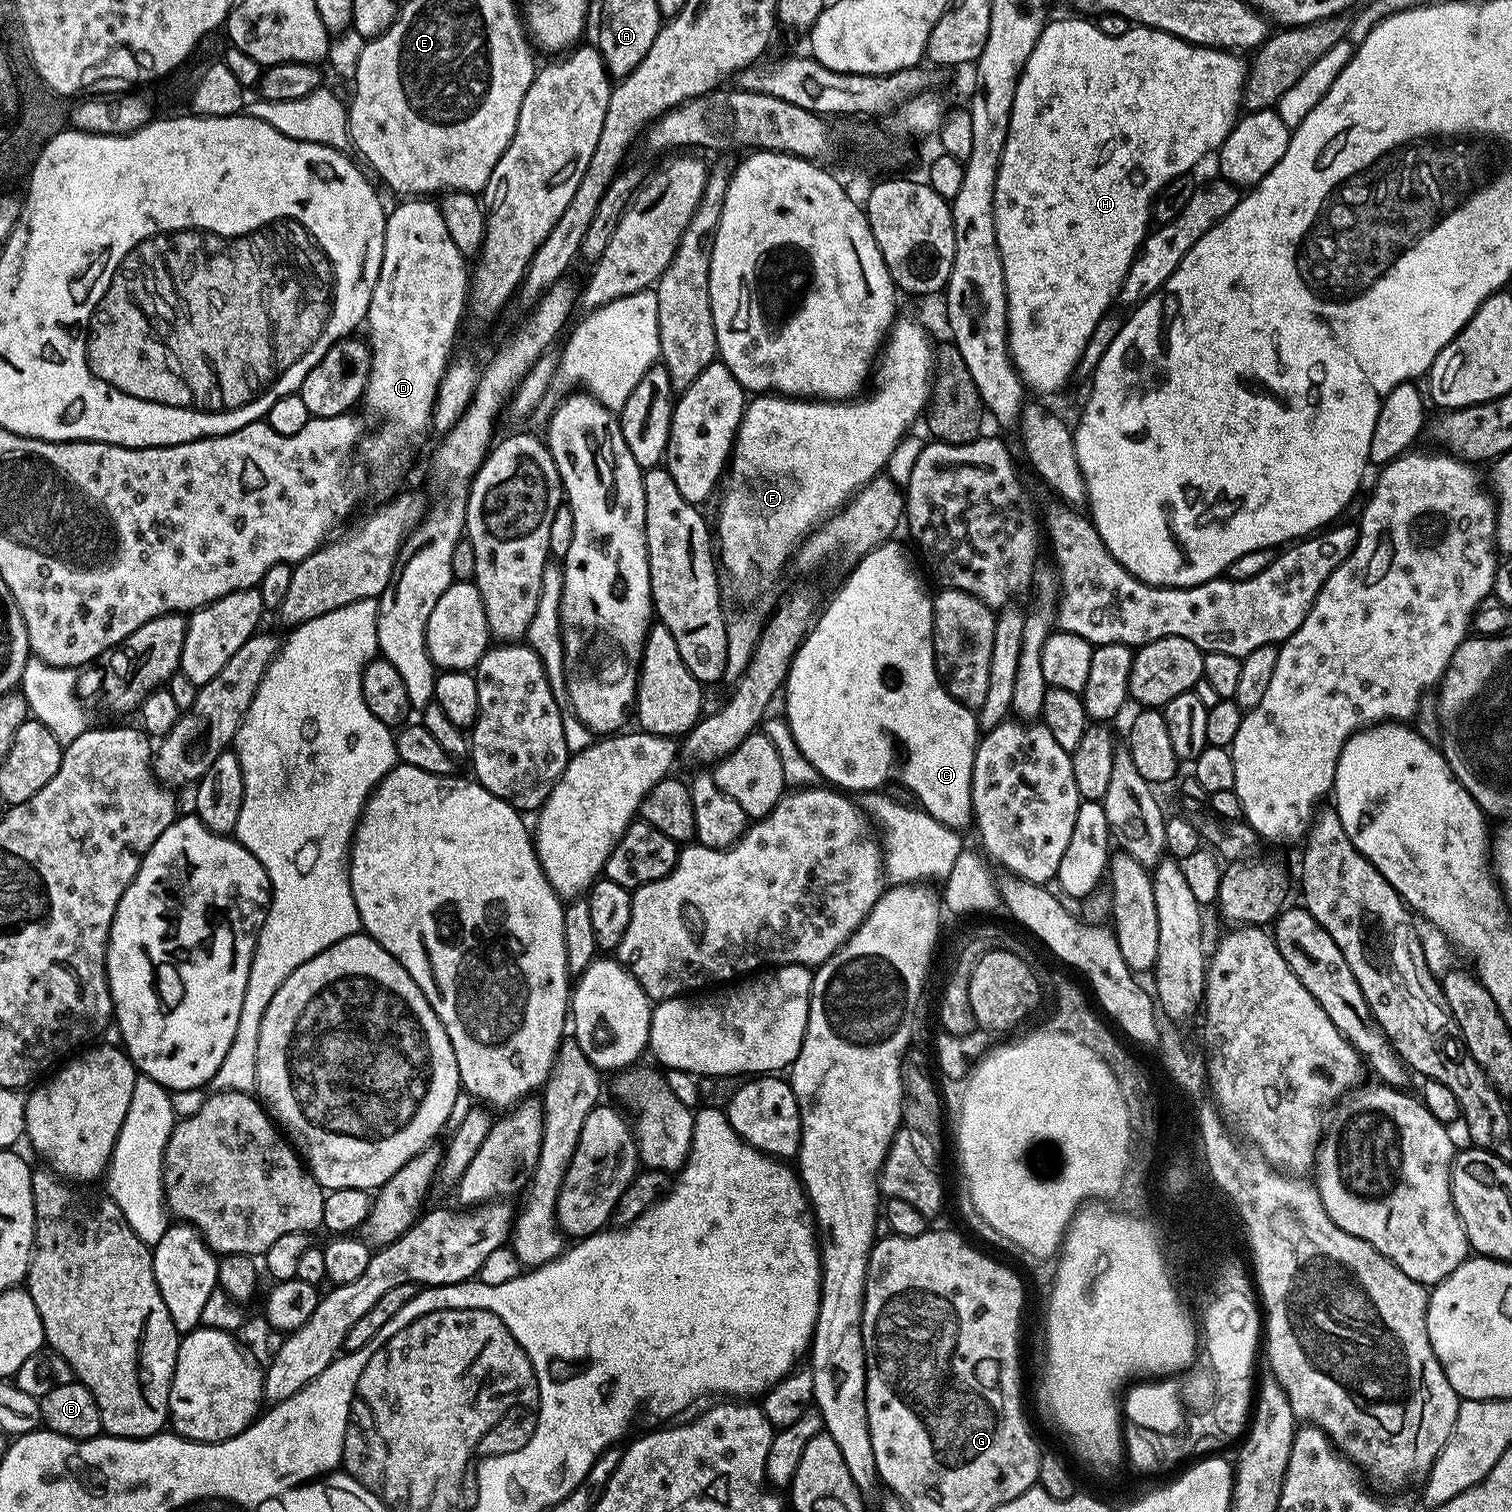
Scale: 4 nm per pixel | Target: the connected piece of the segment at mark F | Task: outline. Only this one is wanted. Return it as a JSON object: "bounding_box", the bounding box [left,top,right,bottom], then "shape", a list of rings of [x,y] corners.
{"bounding_box":[714,319,934,584],"shape":[[[897,319],[892,327],[888,329],[888,335],[878,353],[878,363],[874,368],[874,380],[880,388],[872,392],[865,400],[861,398],[847,398],[845,400],[819,400],[817,398],[793,398],[785,394],[760,394],[747,401],[744,409],[744,417],[740,423],[740,428],[736,431],[736,442],[730,457],[730,467],[726,472],[726,482],[728,489],[724,492],[724,497],[720,500],[720,513],[714,520],[714,544],[718,549],[718,564],[723,575],[728,576],[736,584],[756,584],[759,580],[768,580],[771,576],[776,576],[784,568],[787,560],[793,559],[797,548],[805,538],[816,531],[829,516],[835,515],[843,509],[844,505],[860,491],[865,488],[874,477],[881,475],[887,467],[890,454],[894,454],[894,446],[909,431],[908,428],[916,419],[925,415],[928,406],[928,397],[932,394],[932,373],[934,371],[934,344],[928,341],[928,332],[916,320]]]}

